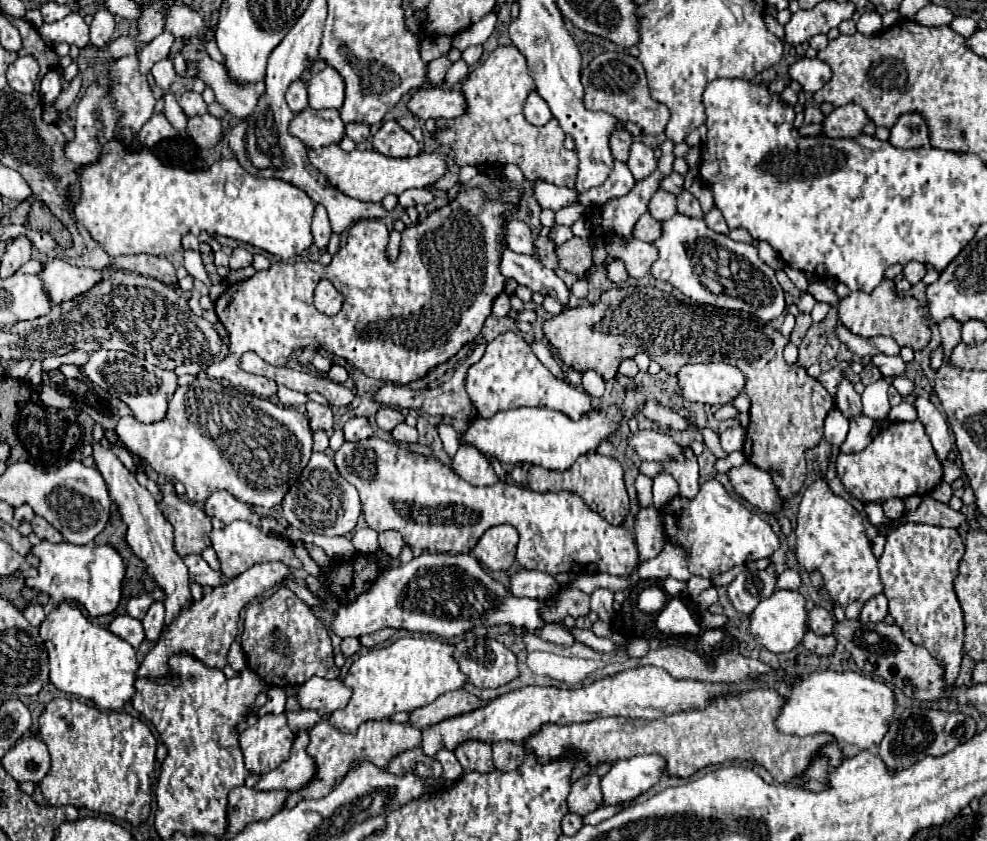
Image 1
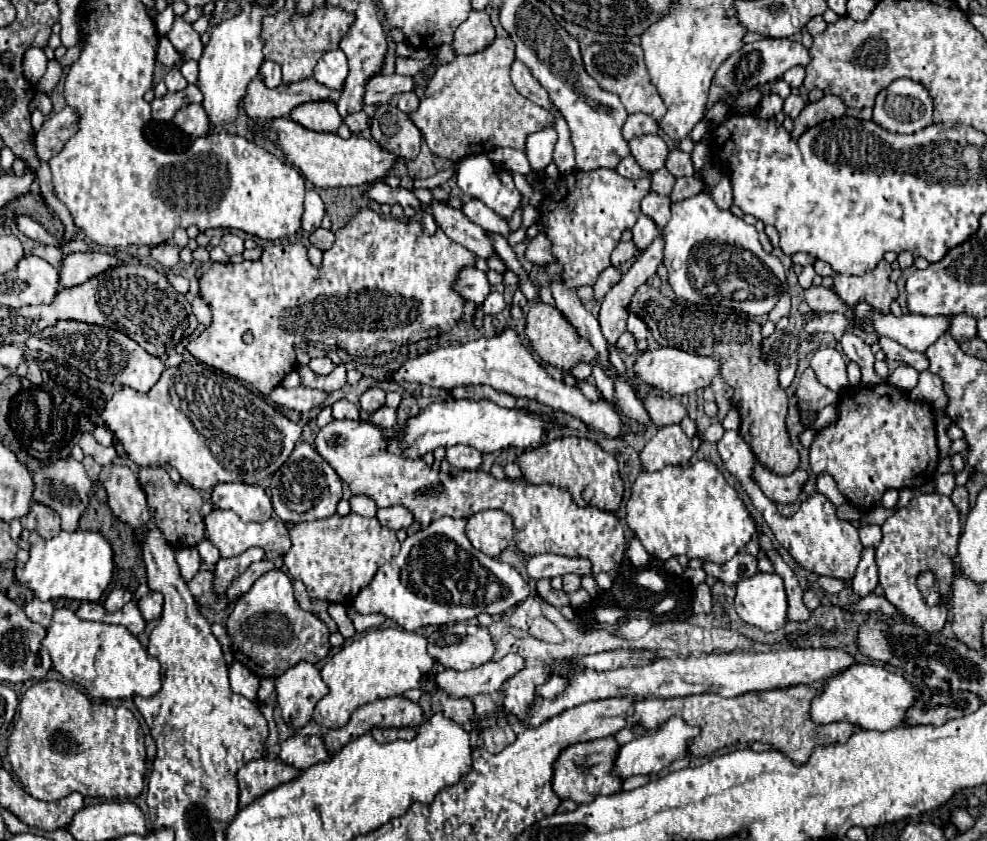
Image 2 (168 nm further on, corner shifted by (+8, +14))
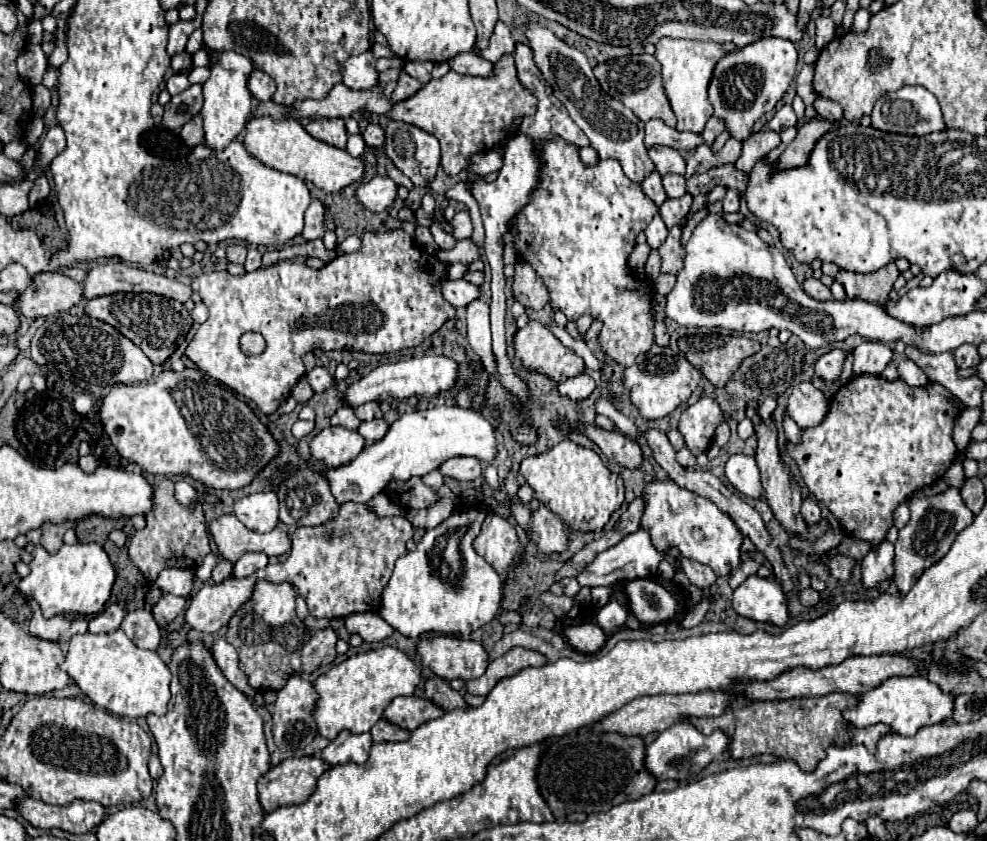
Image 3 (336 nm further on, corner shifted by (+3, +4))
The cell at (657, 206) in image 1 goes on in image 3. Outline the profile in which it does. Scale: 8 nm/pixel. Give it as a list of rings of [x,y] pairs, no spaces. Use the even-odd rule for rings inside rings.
[[[668,174],[662,178],[668,198],[680,198],[686,194],[686,180],[680,174]]]

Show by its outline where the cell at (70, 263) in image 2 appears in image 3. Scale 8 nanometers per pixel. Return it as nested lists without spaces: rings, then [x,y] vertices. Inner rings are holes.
[[[108,262],[108,264],[98,264],[94,268],[90,268],[86,282],[82,284],[84,290],[84,298],[92,300],[96,296],[104,296],[104,294],[114,294],[114,292],[152,292],[152,294],[160,294],[166,298],[174,298],[178,302],[186,302],[192,296],[192,288],[178,282],[176,278],[168,278],[164,274],[154,274],[136,266],[130,266],[126,262]]]

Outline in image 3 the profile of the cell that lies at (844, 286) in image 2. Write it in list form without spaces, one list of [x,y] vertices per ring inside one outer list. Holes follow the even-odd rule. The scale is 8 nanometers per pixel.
[[[888,264],[880,268],[878,272],[870,274],[856,274],[856,272],[844,272],[840,270],[836,274],[836,280],[844,286],[848,300],[866,300],[872,304],[886,304],[888,294],[892,290],[892,284],[900,276],[896,264]]]

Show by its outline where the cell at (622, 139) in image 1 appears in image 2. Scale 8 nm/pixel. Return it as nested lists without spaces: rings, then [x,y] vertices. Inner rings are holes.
[[[629,114],[623,126],[623,138],[631,140],[643,134],[657,134],[657,130],[659,130],[659,124],[649,114]]]

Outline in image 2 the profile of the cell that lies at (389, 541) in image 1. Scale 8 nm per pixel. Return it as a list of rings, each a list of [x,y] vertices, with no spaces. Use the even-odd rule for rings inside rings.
[[[389,506],[389,508],[379,508],[377,510],[377,520],[383,526],[389,526],[391,530],[401,530],[401,528],[409,528],[415,518],[411,514],[411,510],[407,510],[405,506]]]

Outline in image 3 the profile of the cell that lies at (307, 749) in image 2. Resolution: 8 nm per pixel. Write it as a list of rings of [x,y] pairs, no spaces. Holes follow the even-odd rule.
[[[340,732],[336,740],[332,740],[322,752],[320,758],[326,760],[330,766],[336,764],[364,764],[368,758],[368,750],[372,746],[370,732],[364,734],[350,734],[350,732]]]

